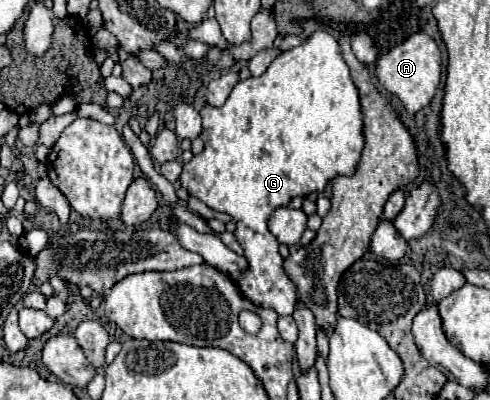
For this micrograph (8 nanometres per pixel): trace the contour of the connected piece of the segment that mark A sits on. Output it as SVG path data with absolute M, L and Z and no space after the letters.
M415 32L403 44L393 48L391 52L379 56L375 72L379 76L379 82L403 102L407 112L413 114L413 112L419 112L421 108L425 108L439 88L441 50L431 36L427 36L425 32Z

